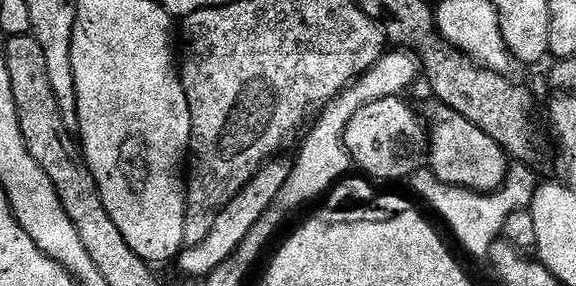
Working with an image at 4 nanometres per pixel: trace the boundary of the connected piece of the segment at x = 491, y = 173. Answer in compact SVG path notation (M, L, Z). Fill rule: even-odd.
M434 104L430 114L434 118L442 118L428 130L430 173L437 176L444 184L459 186L465 190L476 190L479 194L489 194L491 190L497 190L506 179L508 169L508 155L502 146L496 144L496 140L492 140L488 132L451 112L446 106Z

